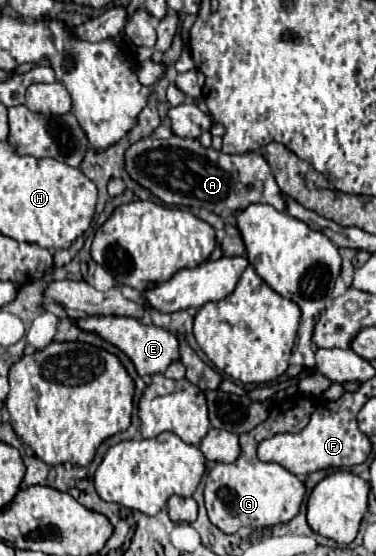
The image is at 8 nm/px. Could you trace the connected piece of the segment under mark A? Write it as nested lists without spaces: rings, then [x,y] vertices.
[[[172,135],[170,139],[144,137],[124,151],[126,173],[144,189],[154,193],[166,205],[200,207],[220,217],[232,217],[252,203],[268,203],[278,211],[286,211],[286,201],[274,181],[266,159],[256,153],[226,155],[212,147],[202,147],[198,139]]]

